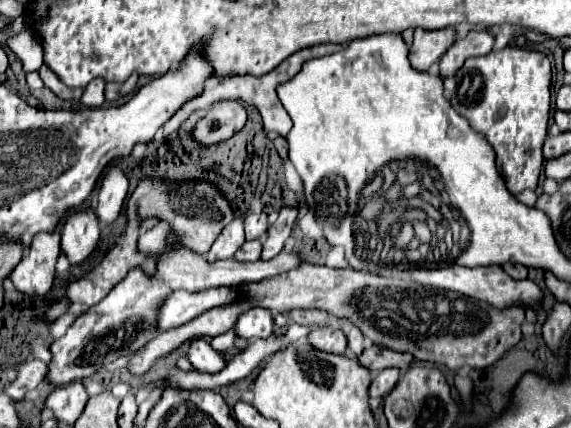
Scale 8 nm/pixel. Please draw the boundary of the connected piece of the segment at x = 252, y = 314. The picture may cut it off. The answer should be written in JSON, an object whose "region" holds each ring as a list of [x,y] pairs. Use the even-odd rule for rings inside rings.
{"region":[[[252,307],[250,311],[242,313],[236,321],[236,333],[244,339],[266,339],[274,331],[272,313],[264,307]]]}

